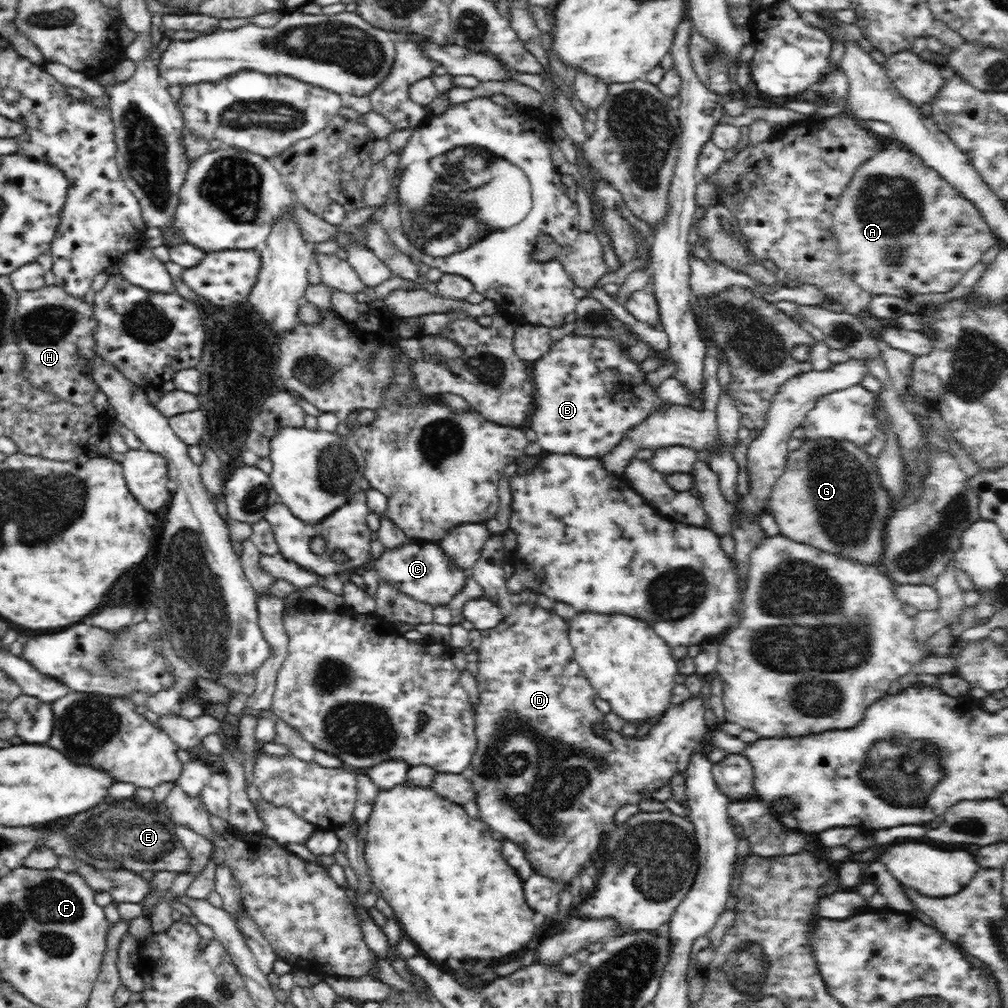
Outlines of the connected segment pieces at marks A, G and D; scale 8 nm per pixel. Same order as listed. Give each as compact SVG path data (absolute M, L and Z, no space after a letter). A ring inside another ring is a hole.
M885 146L856 170L833 210L832 227L842 265L854 281L871 296L886 294L907 297L947 293L983 254L996 244L997 238L980 216L974 203L964 200L946 184L942 175L924 165L922 159L897 146Z
M804 439L799 448L789 453L786 465L784 474L777 478L772 487L767 508L778 524L779 534L796 542L806 542L822 552L832 552L839 557L881 569L880 562L883 562L886 552L885 530L894 513L895 501L882 486L873 460L849 442Z
M522 602L519 605L514 605L509 613L503 615L501 621L494 628L481 631L481 635L482 644L477 653L479 662L476 664L478 668L477 689L480 699L479 704L476 705L475 718L475 736L478 738L478 746L470 767L472 778L468 779L475 795L473 801L478 805L478 814L480 814L482 821L486 822L488 826L492 826L494 830L498 830L502 836L506 836L512 842L523 846L528 860L536 871L540 871L542 875L554 877L564 885L565 882L571 882L574 874L582 868L581 866L586 861L589 859L596 860L594 852L600 844L604 825L613 823L613 815L619 810L620 806L624 804L637 805L641 799L648 798L638 792L666 787L675 773L683 774L685 772L689 757L693 754L695 747L699 746L699 739L704 733L704 728L706 728L704 694L701 691L696 692L696 694L690 694L684 702L672 704L670 708L666 709L660 720L654 723L652 729L644 738L625 737L620 732L612 730L606 730L604 737L600 737L592 732L592 724L599 721L602 714L593 703L596 692L575 659L573 646L569 639L569 621L560 617L554 610Z

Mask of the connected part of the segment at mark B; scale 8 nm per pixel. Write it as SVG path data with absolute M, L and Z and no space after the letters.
M564 336L554 341L551 349L532 363L533 383L536 390L536 410L531 429L537 434L538 446L545 454L577 454L584 458L602 459L620 440L620 432L640 422L648 410L661 400L650 385L644 383L637 362L628 358L622 348L606 338Z

